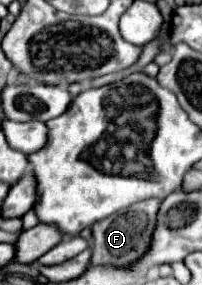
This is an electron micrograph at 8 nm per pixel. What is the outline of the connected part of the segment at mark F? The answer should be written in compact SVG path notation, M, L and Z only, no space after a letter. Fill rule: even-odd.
M146 199L146 201L134 203L132 207L128 207L118 215L112 215L94 223L92 225L92 235L94 235L92 265L114 265L114 267L134 265L150 249L160 203L162 203L160 199Z

